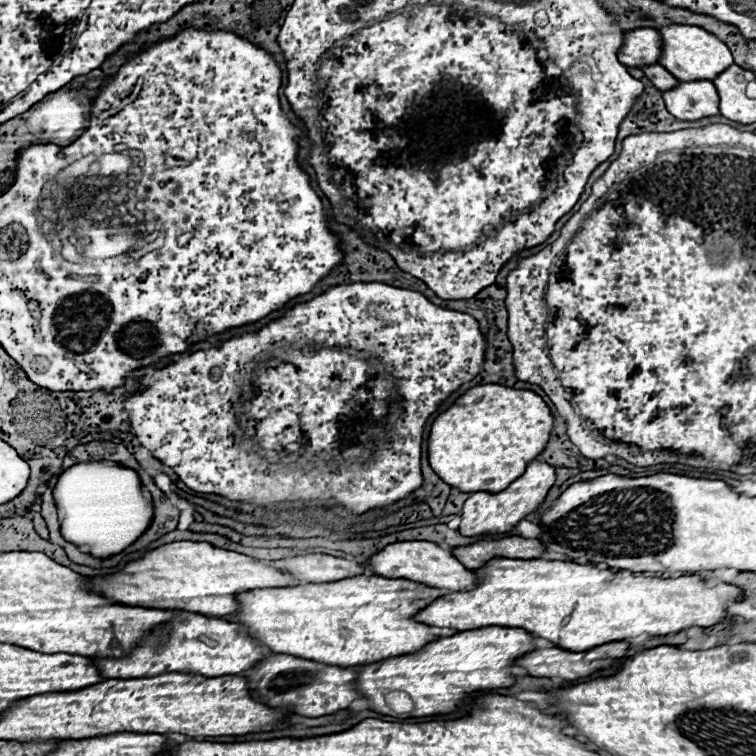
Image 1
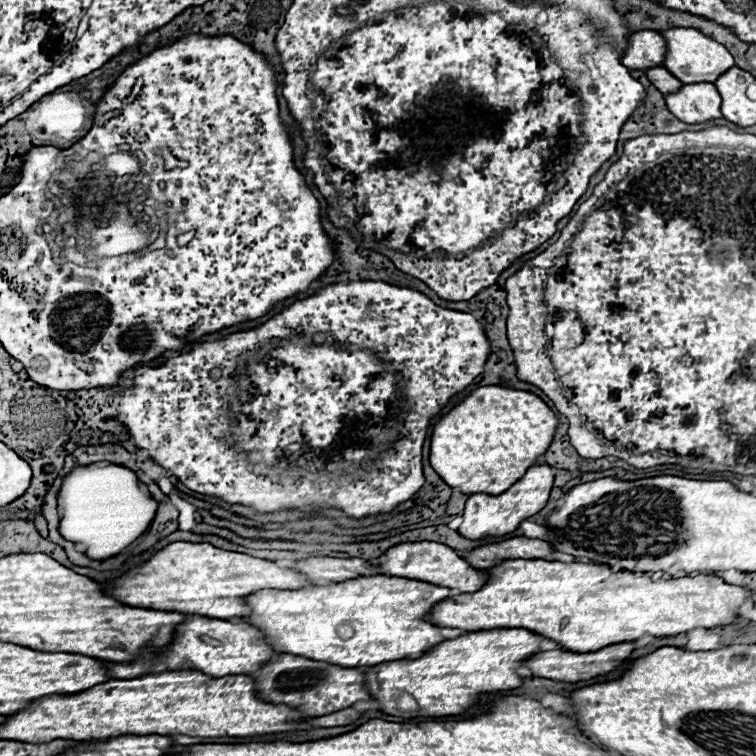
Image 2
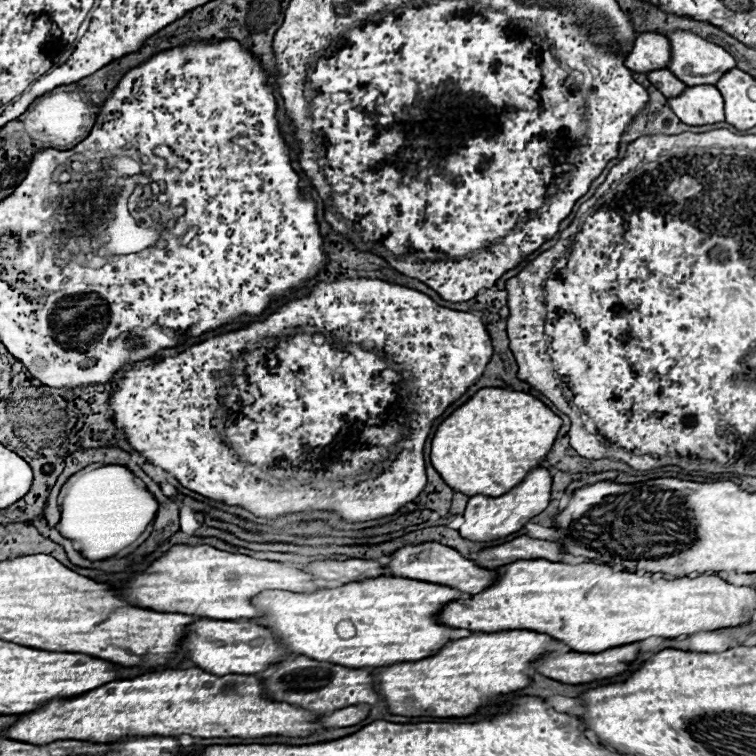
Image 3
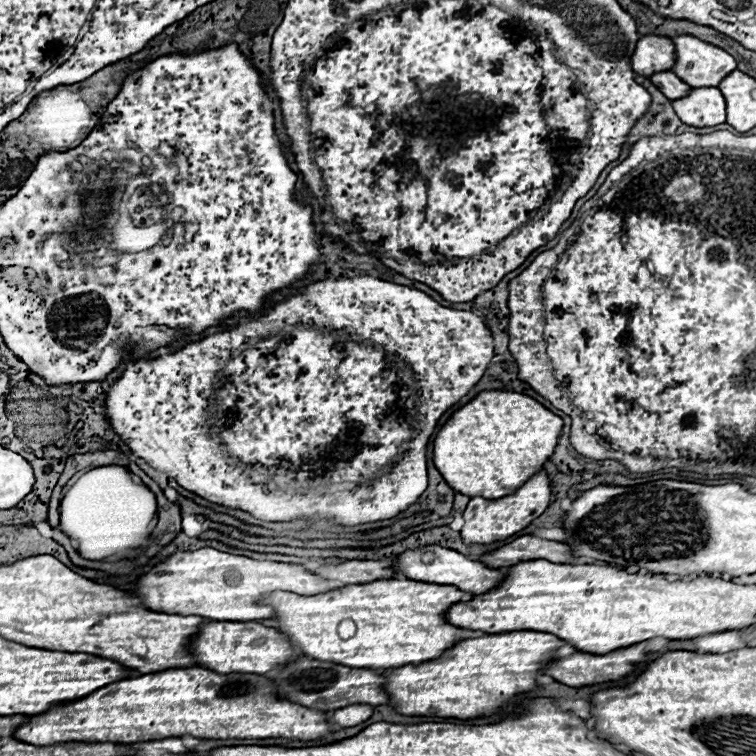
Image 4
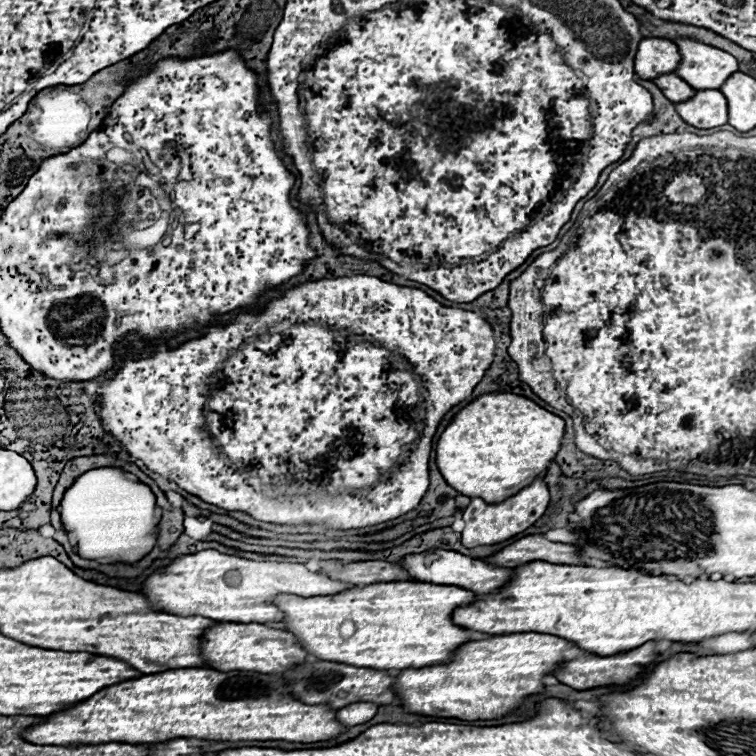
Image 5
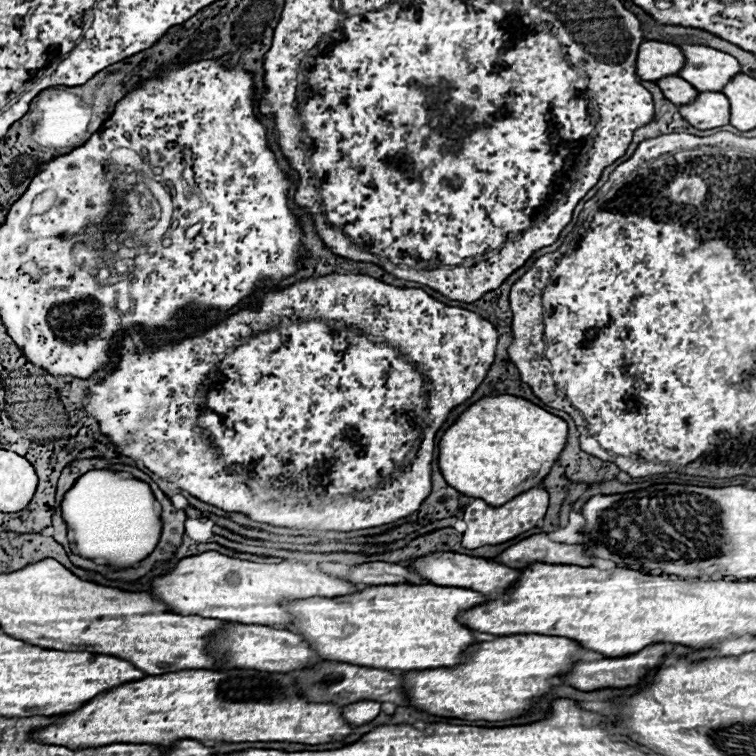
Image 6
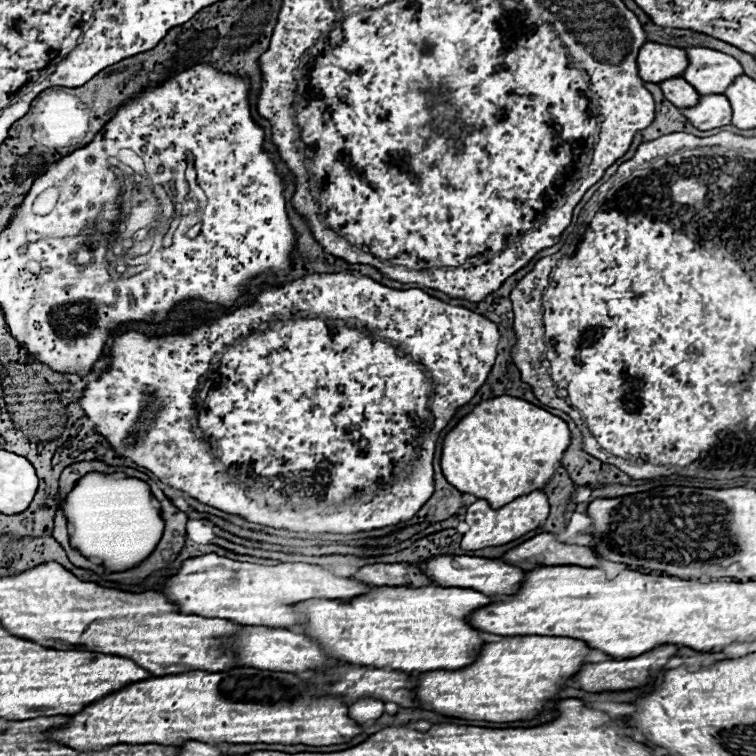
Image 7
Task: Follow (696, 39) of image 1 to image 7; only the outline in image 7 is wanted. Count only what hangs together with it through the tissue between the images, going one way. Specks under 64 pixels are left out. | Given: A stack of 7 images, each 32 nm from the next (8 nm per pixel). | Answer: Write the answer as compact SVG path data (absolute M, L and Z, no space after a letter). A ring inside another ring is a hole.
M690 46L684 48L688 56L688 66L682 72L682 78L690 82L700 94L708 92L720 92L724 94L726 84L730 84L736 76L742 76L742 66L736 58L712 50L712 48L700 48Z

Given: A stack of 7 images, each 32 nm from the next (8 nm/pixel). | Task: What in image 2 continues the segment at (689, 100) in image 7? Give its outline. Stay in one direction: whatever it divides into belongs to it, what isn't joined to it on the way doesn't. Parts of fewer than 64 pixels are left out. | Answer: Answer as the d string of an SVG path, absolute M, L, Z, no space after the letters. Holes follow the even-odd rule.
M658 66L658 68L648 68L646 70L646 76L650 78L650 82L662 92L662 94L668 94L668 92L674 92L676 88L680 88L680 80L676 80L666 68Z

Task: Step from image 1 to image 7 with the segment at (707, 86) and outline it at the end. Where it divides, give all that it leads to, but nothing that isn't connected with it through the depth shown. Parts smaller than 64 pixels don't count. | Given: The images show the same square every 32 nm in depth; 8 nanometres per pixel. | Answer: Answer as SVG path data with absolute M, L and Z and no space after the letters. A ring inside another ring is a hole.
M724 94L700 96L696 106L682 108L682 114L698 130L712 130L730 124L730 102Z

